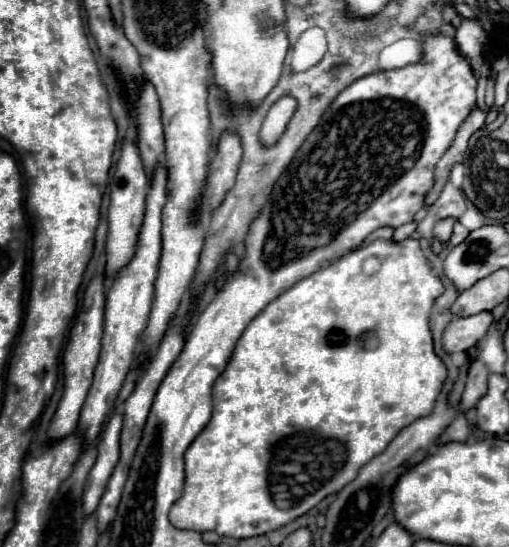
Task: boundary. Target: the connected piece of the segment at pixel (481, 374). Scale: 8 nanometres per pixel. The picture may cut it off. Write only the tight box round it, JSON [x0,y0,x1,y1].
[460,361,488,411]

